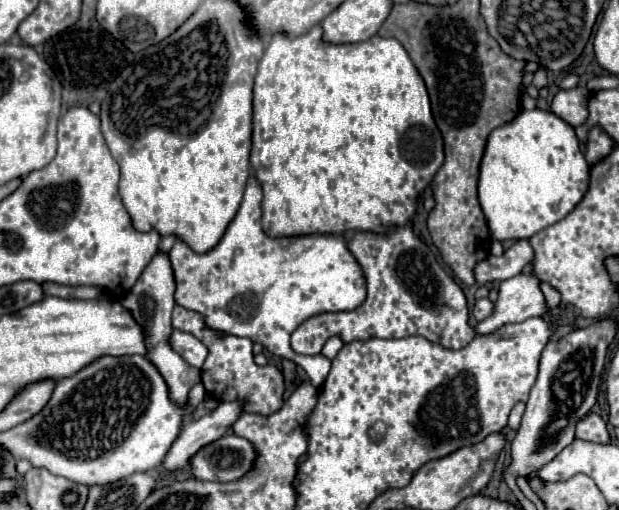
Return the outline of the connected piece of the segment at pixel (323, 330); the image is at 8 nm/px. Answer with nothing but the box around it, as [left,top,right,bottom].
[291,226,475,354]

